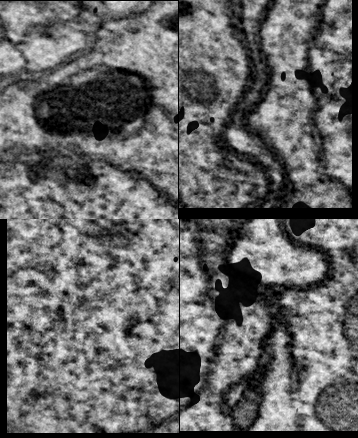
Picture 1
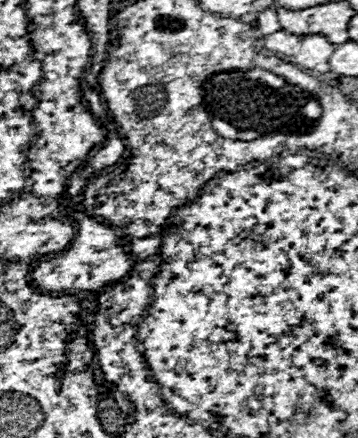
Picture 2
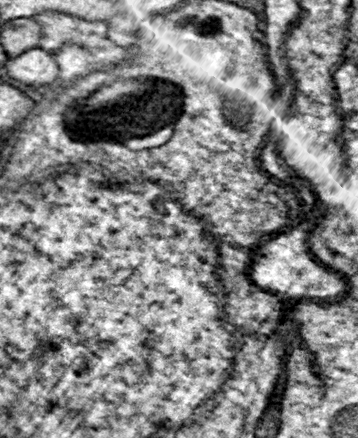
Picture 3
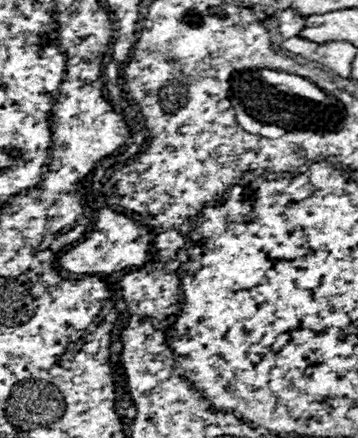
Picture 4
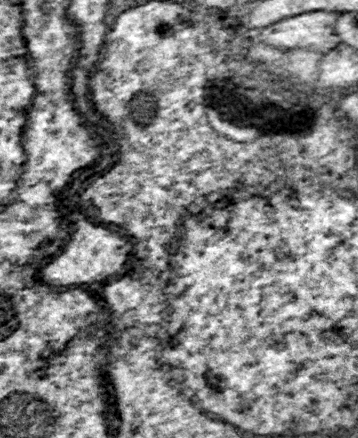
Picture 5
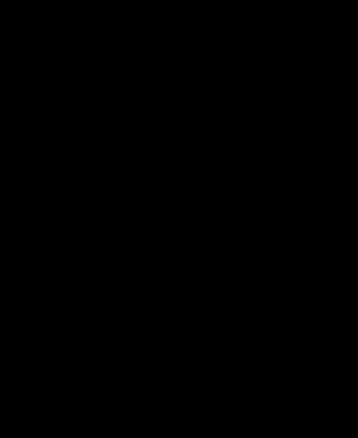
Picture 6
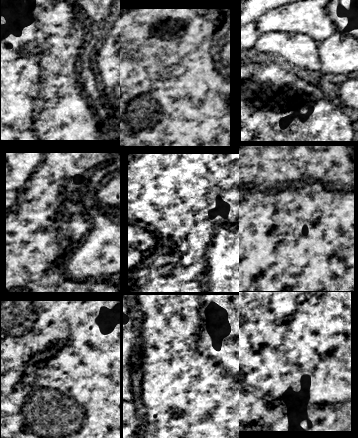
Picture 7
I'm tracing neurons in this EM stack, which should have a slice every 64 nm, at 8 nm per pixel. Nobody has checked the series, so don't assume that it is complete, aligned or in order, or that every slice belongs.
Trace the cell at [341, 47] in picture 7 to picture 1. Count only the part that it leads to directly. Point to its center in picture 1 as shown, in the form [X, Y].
[2, 57]

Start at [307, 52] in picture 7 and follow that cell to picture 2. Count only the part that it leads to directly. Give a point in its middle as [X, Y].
[312, 53]

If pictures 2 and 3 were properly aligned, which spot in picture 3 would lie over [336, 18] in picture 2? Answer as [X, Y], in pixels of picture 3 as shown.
[48, 24]

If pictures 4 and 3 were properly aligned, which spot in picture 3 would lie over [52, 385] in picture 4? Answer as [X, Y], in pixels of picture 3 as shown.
[341, 410]

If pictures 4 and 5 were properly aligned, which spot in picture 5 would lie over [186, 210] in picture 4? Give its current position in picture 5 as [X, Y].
[164, 219]

